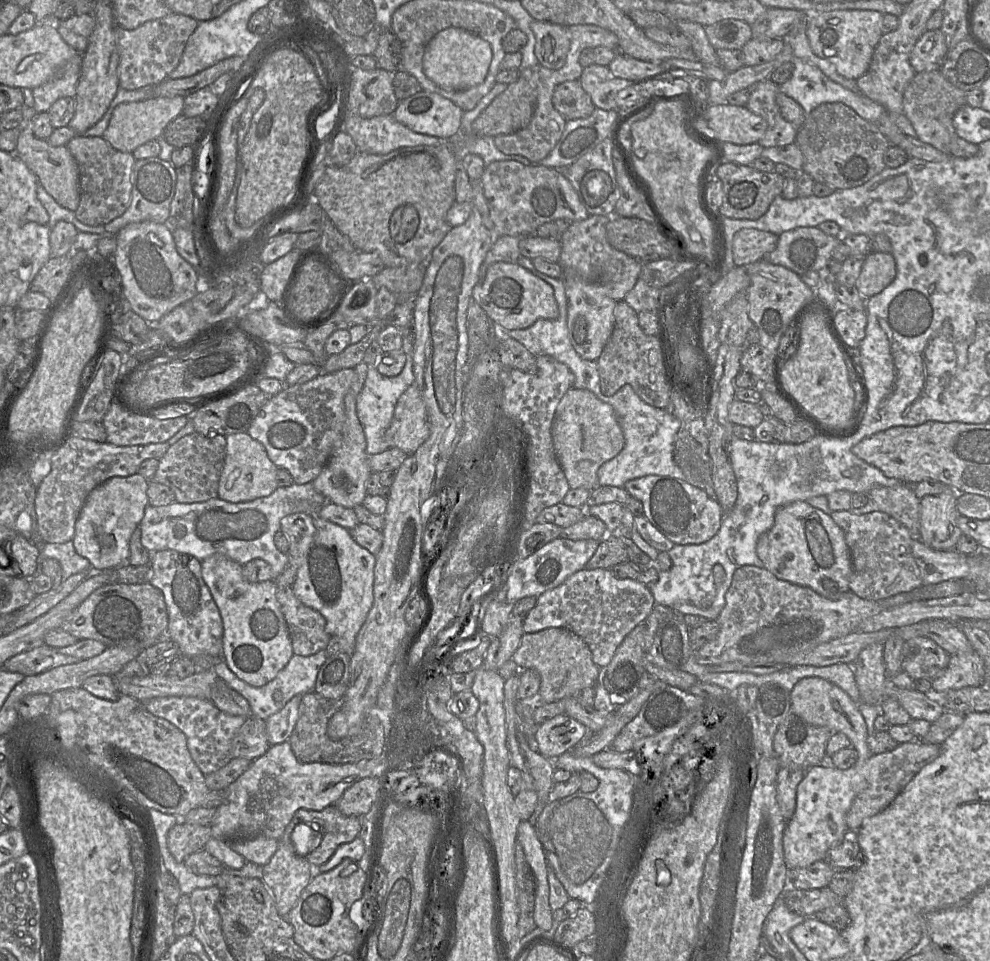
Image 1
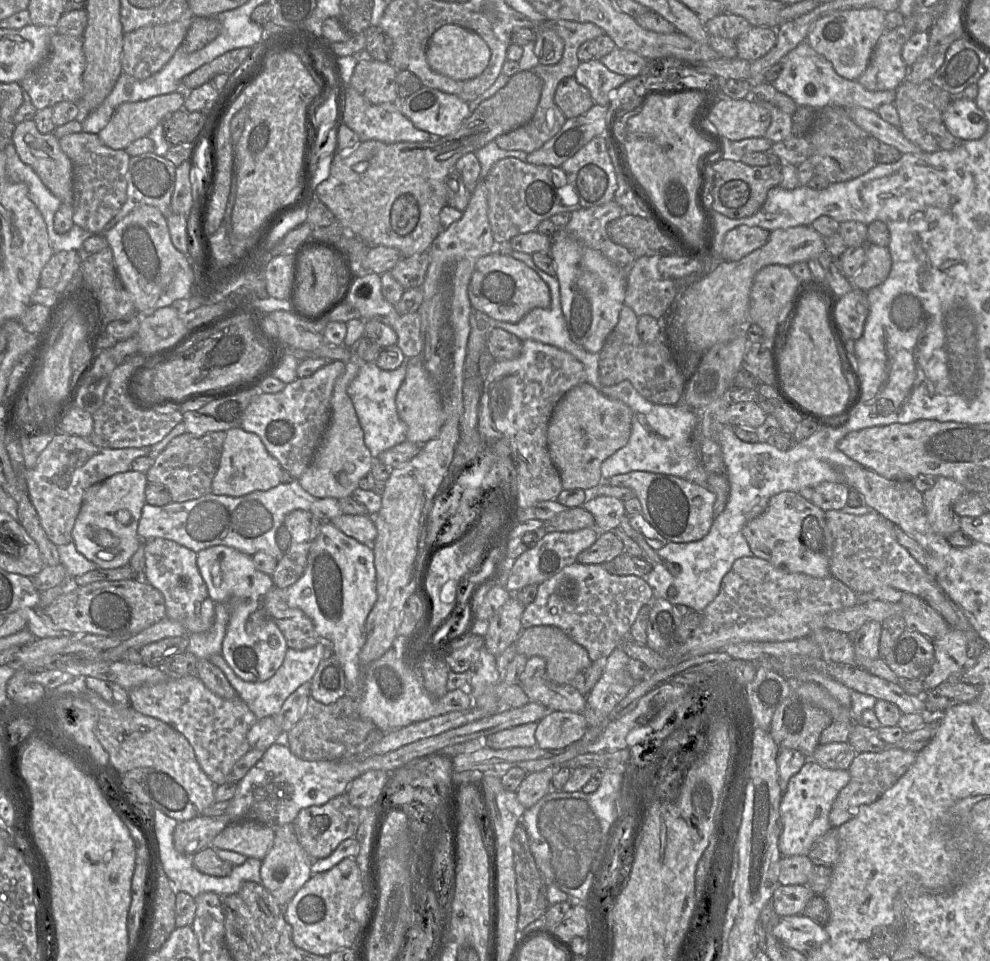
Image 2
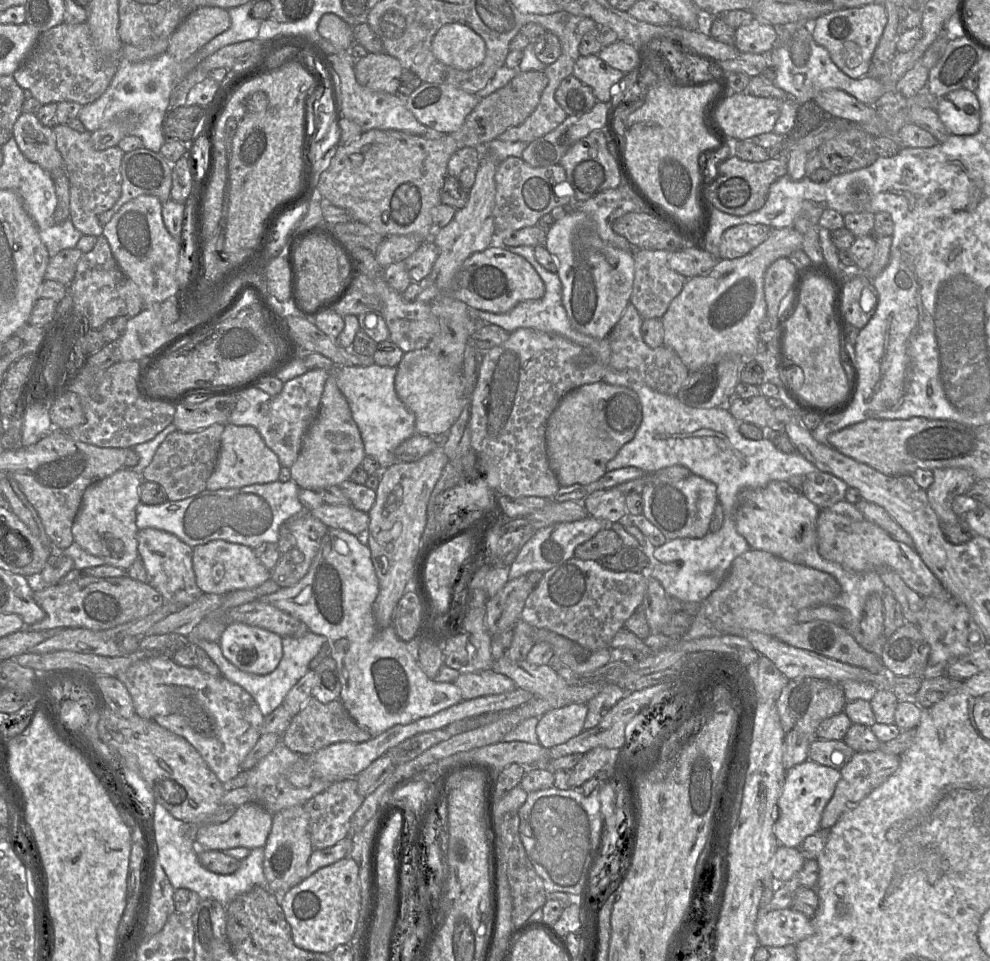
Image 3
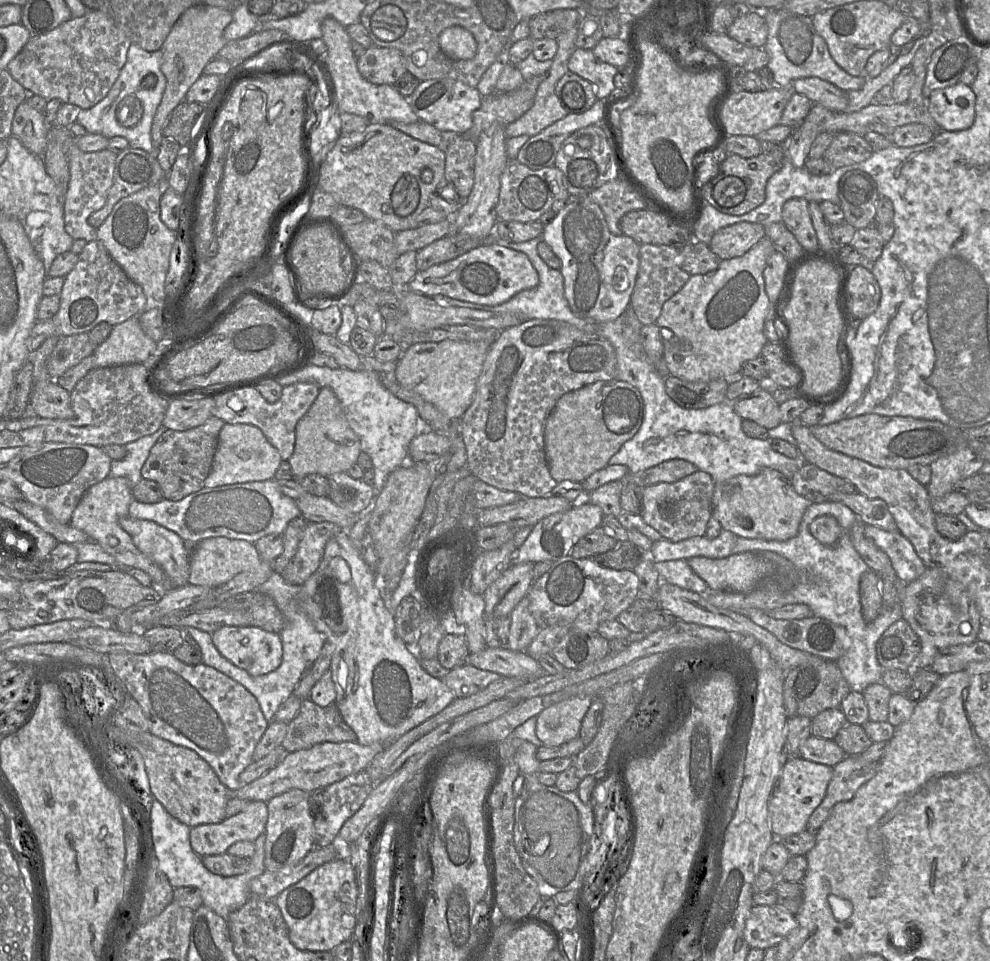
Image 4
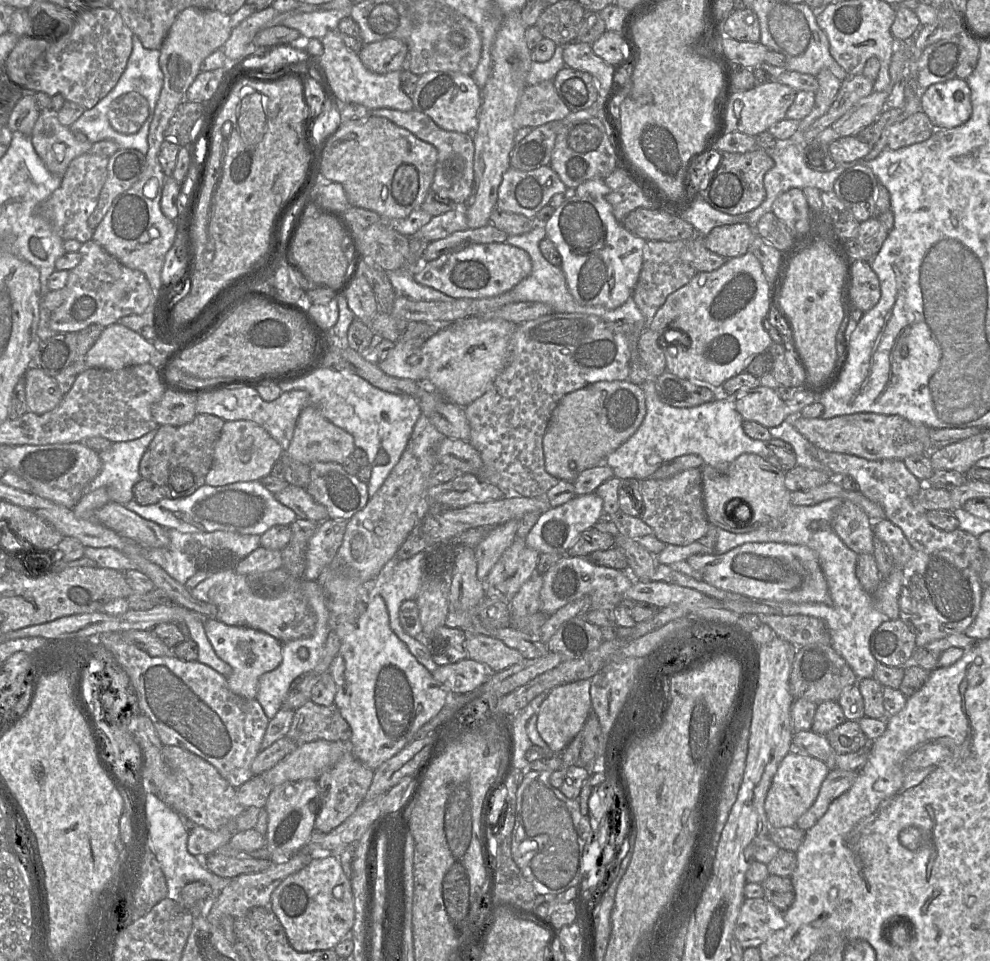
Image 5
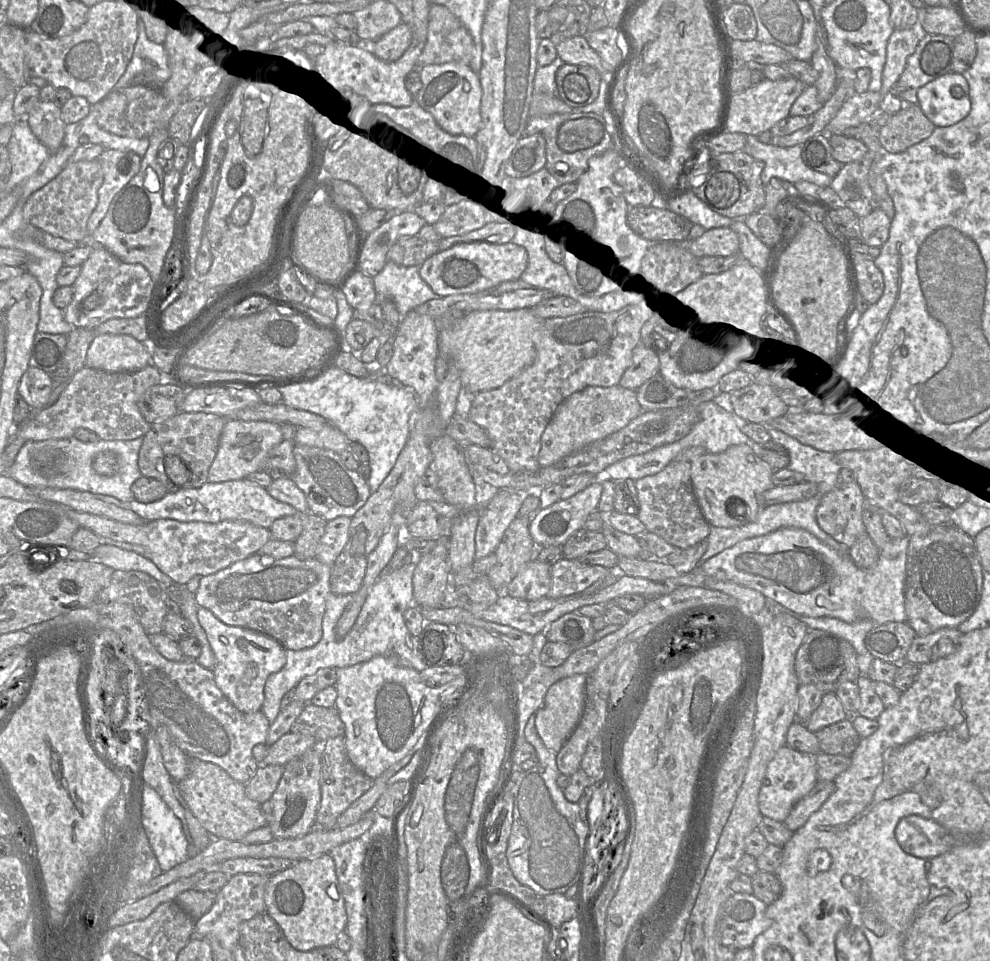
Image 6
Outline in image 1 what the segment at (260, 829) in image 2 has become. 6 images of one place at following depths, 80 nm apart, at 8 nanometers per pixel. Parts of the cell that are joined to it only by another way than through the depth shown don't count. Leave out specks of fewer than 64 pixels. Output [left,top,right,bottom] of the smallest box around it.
[226,836,278,866]

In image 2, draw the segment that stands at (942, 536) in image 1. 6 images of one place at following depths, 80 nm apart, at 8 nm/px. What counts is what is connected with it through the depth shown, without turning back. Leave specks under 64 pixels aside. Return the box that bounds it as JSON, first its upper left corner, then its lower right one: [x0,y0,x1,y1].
[922,476,965,538]

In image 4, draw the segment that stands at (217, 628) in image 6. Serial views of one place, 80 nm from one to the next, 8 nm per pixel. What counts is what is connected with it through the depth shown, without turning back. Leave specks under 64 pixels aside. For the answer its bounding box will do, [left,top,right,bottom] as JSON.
[211,626,282,676]

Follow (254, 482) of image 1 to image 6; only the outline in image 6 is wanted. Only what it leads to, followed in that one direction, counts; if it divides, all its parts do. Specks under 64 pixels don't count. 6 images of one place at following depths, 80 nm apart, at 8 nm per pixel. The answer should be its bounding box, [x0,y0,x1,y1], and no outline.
[208,420,283,483]

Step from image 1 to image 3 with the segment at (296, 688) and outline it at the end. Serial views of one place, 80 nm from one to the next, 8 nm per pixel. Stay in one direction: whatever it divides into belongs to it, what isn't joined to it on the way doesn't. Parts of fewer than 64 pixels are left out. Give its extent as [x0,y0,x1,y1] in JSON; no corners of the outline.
[197,631,327,717]

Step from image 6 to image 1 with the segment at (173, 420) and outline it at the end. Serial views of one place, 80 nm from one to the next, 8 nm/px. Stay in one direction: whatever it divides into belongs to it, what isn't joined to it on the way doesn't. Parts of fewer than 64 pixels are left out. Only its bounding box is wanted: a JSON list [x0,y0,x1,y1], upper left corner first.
[152,432,227,503]

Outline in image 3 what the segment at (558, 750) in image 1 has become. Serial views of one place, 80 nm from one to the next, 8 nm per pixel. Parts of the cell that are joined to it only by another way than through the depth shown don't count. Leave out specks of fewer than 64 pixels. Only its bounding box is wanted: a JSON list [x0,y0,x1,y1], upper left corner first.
[536,703,587,748]

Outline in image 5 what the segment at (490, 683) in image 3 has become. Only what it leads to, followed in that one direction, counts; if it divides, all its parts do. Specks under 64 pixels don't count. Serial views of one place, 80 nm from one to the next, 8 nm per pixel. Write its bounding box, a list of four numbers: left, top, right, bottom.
[431,658,494,694]

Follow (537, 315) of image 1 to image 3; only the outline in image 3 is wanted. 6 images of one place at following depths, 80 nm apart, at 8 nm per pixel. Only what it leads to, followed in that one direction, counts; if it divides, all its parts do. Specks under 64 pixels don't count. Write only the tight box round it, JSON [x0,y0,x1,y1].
[454,246,544,314]

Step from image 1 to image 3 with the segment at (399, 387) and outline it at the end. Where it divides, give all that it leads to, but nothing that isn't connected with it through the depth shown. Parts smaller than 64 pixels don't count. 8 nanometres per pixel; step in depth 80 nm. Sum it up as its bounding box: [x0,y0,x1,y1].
[329,363,416,479]

